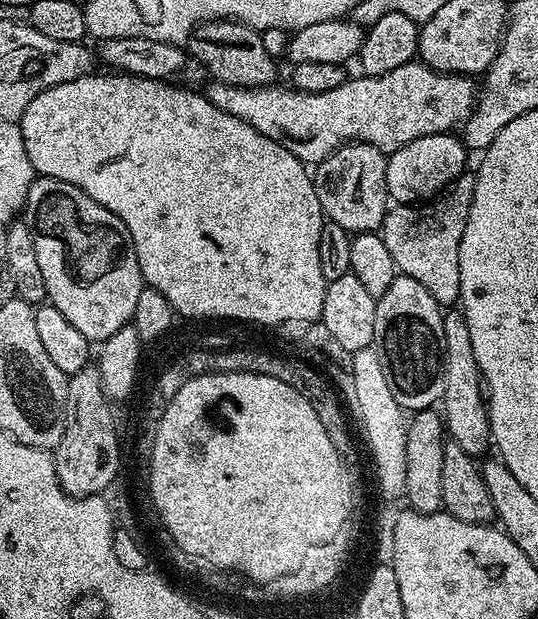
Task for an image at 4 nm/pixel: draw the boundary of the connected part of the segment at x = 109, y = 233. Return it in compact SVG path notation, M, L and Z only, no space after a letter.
M42 175L36 176L27 192L25 220L33 235L33 247L37 250L37 264L41 267L41 275L45 279L47 301L85 339L92 343L102 343L113 335L113 331L121 331L121 327L132 324L137 311L137 299L145 287L141 267L137 263L137 251L131 242L125 223L113 211L101 207L97 199L85 195L81 187L68 181L53 179Z

